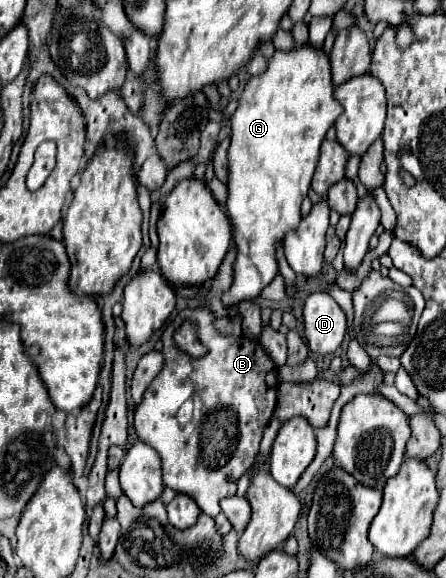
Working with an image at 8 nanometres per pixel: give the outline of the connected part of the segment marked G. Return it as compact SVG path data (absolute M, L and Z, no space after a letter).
M309 45L293 51L275 51L263 75L251 77L241 93L239 107L233 115L233 135L229 145L229 181L227 181L227 217L233 227L233 241L237 247L233 263L233 283L223 293L223 305L229 307L229 319L235 319L235 309L241 301L251 301L279 275L277 245L283 243L289 231L295 231L301 221L301 203L307 197L311 177L319 161L319 147L327 129L341 115L343 107L333 99L329 57L323 49Z

